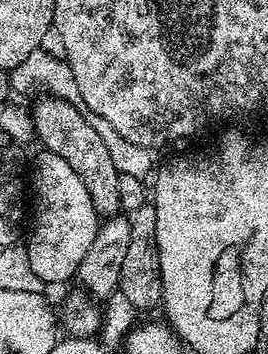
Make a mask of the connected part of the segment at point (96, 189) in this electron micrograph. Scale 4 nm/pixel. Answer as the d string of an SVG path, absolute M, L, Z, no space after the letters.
M55 96L45 97L36 106L31 107L33 124L35 124L35 137L41 147L52 154L60 154L76 174L80 174L80 182L84 182L89 196L92 198L92 206L100 218L114 217L123 211L122 209L122 183L123 177L119 175L112 157L104 146L103 139L89 124L88 116L76 110L66 100Z

